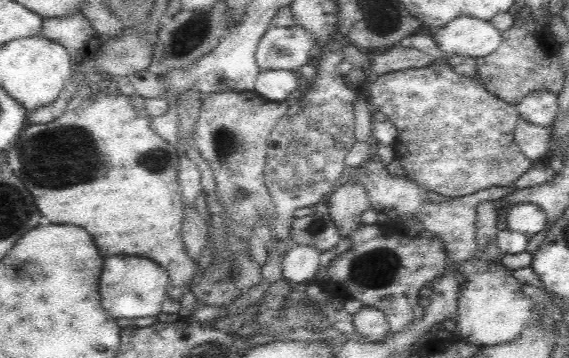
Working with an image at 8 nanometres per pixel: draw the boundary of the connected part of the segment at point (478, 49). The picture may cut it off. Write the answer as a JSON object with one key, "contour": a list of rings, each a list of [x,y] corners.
{"contour":[[[455,17],[434,33],[434,41],[446,55],[481,58],[502,43],[501,31],[489,21],[475,17]]]}

